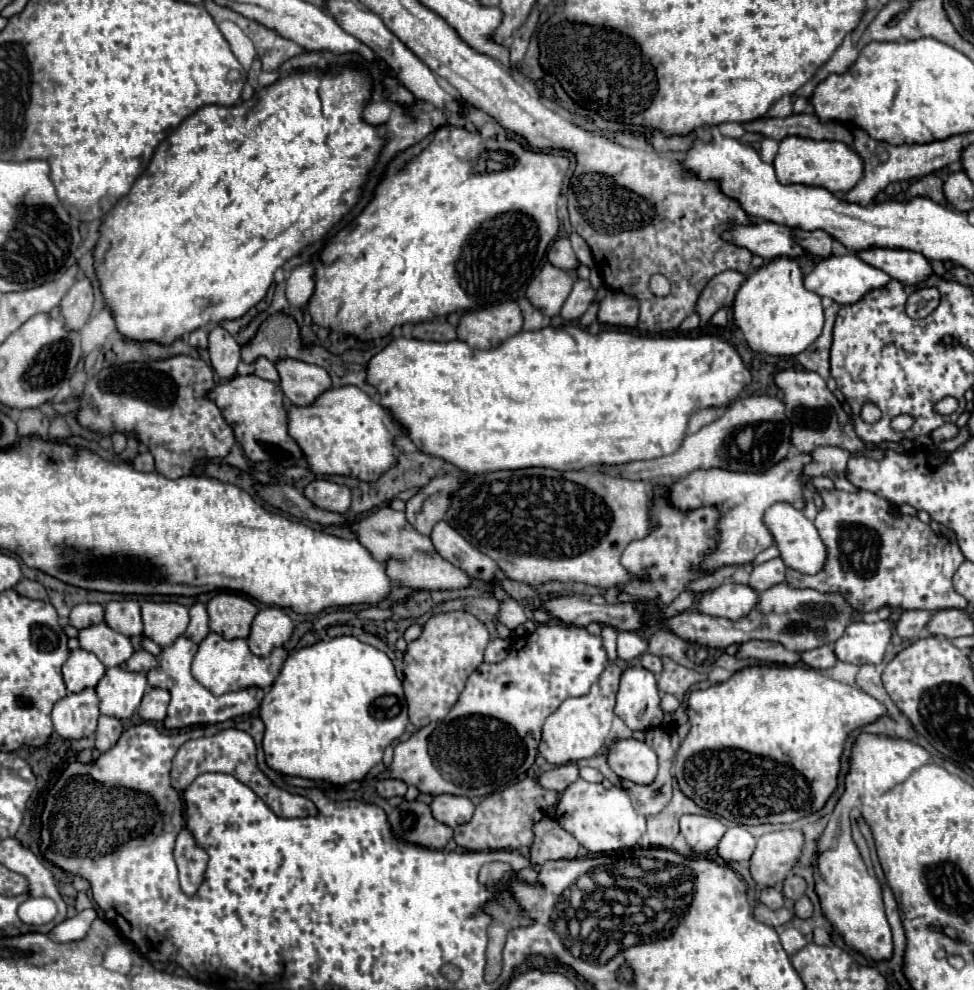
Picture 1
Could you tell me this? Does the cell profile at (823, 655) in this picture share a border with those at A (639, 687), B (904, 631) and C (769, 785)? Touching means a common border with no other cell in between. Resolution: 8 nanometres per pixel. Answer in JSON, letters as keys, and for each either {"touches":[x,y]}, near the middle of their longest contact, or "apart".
{"A":"apart","B":"apart","C":{"touches":[812,668]}}

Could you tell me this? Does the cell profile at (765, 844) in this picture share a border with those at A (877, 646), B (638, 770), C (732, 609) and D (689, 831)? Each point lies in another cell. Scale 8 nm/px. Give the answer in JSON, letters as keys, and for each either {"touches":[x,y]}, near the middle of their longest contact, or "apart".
{"A":"apart","B":"apart","C":"apart","D":"apart"}

